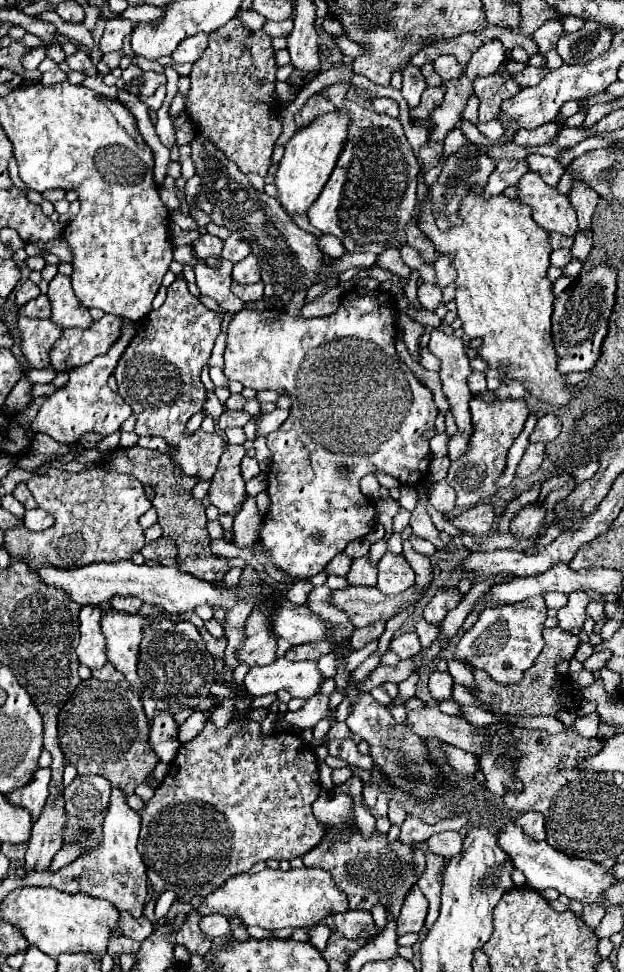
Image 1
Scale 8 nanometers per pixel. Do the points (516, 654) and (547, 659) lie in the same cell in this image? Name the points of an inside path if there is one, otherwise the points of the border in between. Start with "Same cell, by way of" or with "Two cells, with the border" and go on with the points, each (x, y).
Two cells, with the border (516, 682), (519, 682), (522, 679), (523, 673), (534, 665), (538, 654), (542, 651), (544, 647), (543, 631)

